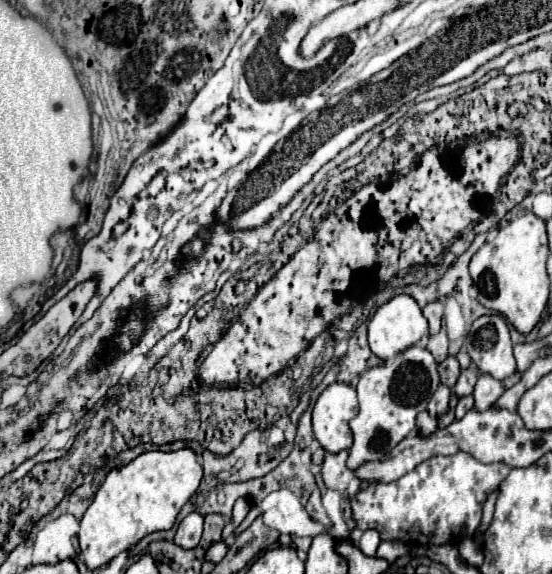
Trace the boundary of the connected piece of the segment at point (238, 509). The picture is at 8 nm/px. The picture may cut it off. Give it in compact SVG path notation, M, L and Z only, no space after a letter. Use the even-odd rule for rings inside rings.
M240 497L237 499L232 511L233 521L224 526L222 540L224 540L224 538L228 538L228 536L234 532L235 528L244 520L251 508L249 503L250 501L246 497Z

